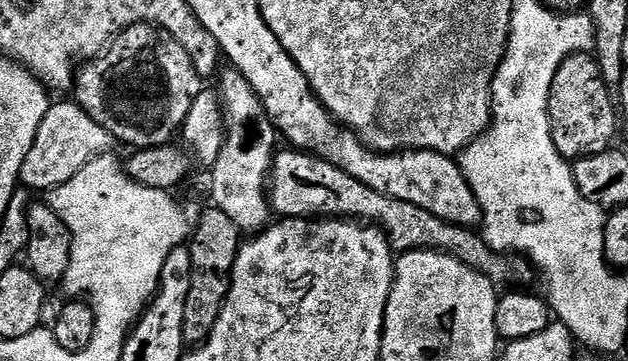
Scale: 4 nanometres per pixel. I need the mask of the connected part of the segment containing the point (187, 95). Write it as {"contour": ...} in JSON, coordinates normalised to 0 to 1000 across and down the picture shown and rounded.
{"contour":[[[218,64],[194,86],[151,163],[140,166],[119,211],[119,280],[188,399],[207,396],[207,410],[256,407],[290,360],[298,313],[304,313],[307,274],[323,247],[320,205],[311,191],[298,136],[285,125],[264,86],[240,64]]]}

